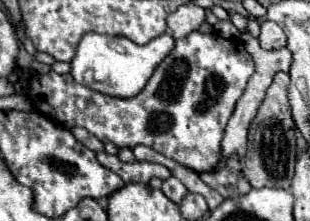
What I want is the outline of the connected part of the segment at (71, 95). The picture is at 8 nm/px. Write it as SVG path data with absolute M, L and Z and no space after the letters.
M193 31L191 35L175 41L173 51L159 63L145 89L133 99L119 99L97 93L85 85L75 83L71 75L59 75L55 71L31 77L29 97L37 111L41 111L49 119L57 119L65 127L85 127L99 141L115 143L119 149L147 145L183 167L205 173L213 171L215 165L221 161L221 139L225 133L225 125L235 109L237 99L243 95L253 71L253 57L245 51L245 45L241 41L223 39L217 33L203 35L199 31Z

